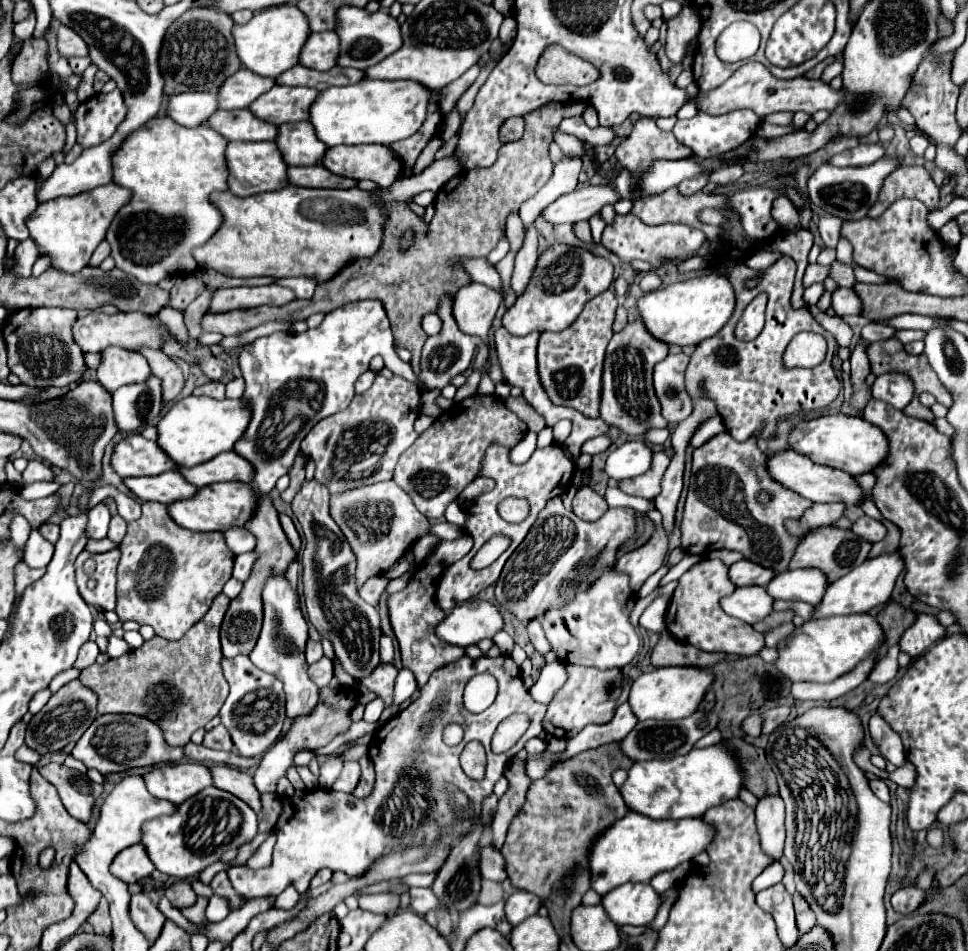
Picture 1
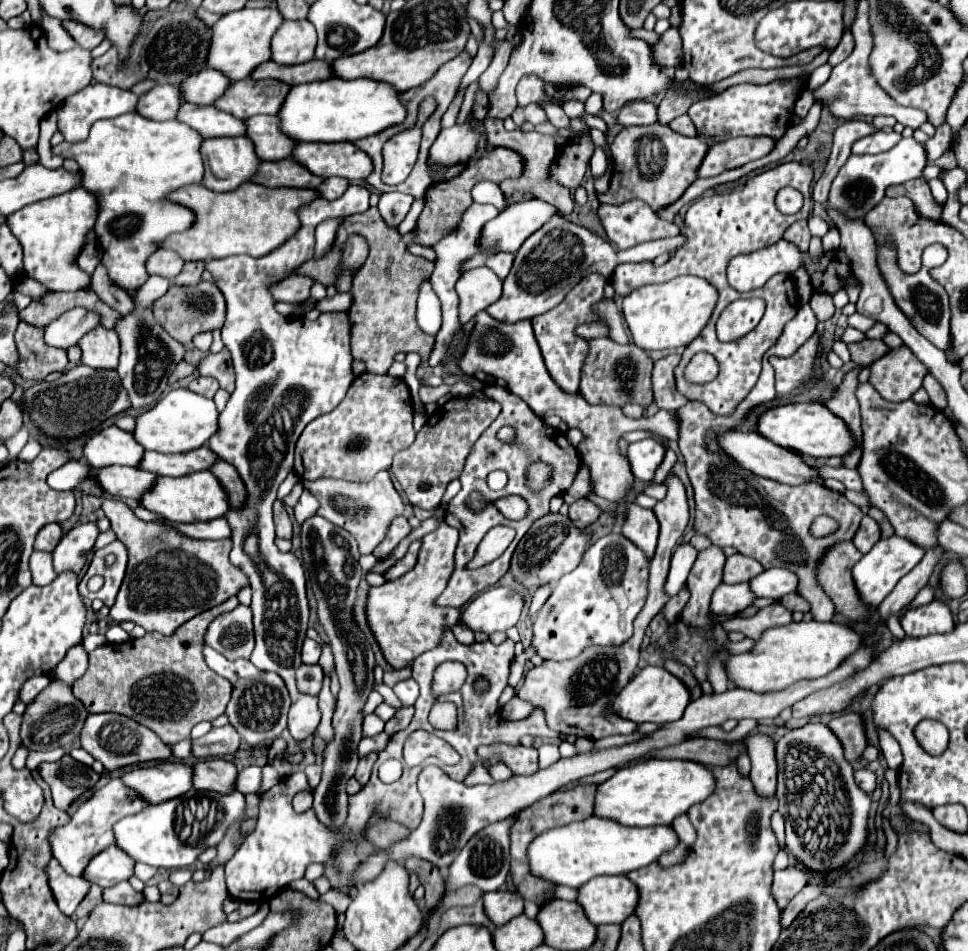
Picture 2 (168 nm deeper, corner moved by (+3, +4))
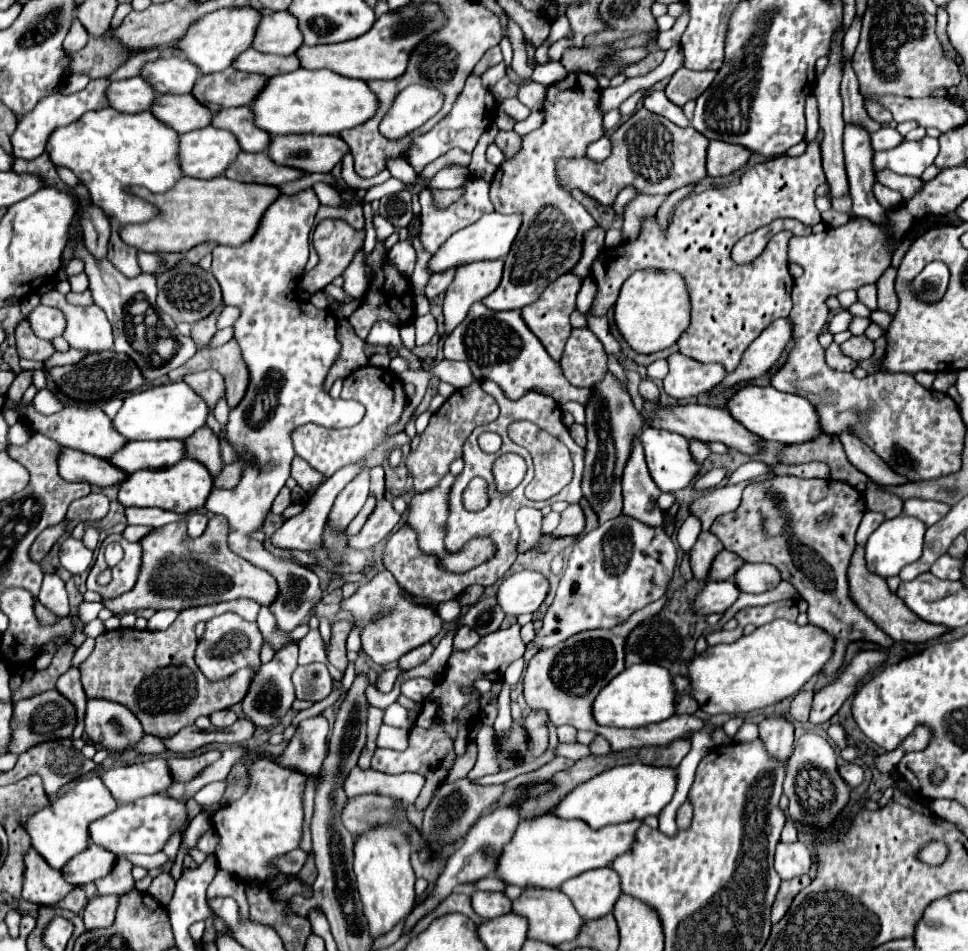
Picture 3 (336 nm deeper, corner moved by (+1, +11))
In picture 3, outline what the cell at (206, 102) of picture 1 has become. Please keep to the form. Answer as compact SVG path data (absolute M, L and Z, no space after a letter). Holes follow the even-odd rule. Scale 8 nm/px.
M135 76L129 80L113 82L109 86L107 96L109 96L111 108L115 108L119 112L137 114L137 112L151 110L151 104L155 102L157 92L141 76Z

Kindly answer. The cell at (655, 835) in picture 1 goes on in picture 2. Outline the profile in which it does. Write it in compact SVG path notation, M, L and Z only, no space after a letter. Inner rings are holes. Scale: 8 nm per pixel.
M589 817L537 835L529 843L527 863L533 877L577 889L599 875L625 875L647 867L663 851L675 847L677 841L677 833L671 827L621 827L619 823L609 823L609 819Z

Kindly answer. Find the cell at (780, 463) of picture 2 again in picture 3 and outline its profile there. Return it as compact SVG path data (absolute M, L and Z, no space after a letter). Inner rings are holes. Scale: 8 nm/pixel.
M691 404L691 406L683 406L683 408L657 408L651 426L655 428L663 428L669 432L677 432L681 436L687 438L699 438L699 440L709 440L709 442L721 442L727 448L733 448L745 456L755 456L763 452L763 444L765 440L755 436L753 432L747 432L747 428L739 426L739 422L727 412L727 410L719 410L719 408L711 408L705 404Z

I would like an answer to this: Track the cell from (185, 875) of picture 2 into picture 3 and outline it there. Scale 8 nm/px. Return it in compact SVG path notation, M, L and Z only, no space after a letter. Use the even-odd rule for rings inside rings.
M179 833L173 834L171 840L164 846L163 851L168 856L169 860L174 863L177 857L179 846L181 843L181 835Z

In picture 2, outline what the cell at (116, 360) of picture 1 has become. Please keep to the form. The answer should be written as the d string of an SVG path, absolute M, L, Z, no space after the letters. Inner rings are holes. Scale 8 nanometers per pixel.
M97 325L89 333L85 333L77 347L81 349L81 363L95 369L115 369L119 359L119 339L117 333Z

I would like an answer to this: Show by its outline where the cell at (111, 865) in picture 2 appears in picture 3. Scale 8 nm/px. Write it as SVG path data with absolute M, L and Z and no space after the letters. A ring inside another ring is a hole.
M91 844L85 852L73 856L63 866L63 876L73 886L95 882L95 880L107 876L107 872L111 872L111 868L115 866L115 860L117 860L117 856L113 852L107 852L105 848Z

